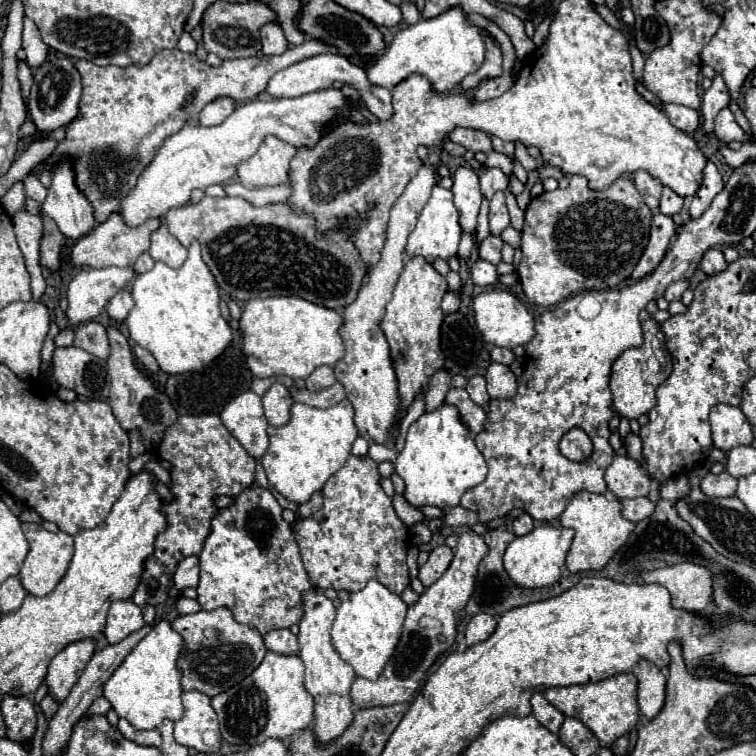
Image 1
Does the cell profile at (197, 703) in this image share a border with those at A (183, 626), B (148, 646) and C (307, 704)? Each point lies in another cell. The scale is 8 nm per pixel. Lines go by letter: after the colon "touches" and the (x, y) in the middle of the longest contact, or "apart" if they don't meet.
A: touches (199, 692)
B: touches (182, 707)
C: touches (217, 719)

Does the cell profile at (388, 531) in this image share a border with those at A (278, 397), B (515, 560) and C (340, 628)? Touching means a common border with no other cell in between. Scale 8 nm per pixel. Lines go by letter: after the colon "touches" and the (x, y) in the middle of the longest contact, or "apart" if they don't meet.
A: apart
B: apart
C: touches (377, 582)

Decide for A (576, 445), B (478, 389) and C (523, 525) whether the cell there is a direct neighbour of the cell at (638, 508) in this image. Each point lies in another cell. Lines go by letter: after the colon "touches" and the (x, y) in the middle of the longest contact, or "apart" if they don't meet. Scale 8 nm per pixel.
A: apart
B: apart
C: apart

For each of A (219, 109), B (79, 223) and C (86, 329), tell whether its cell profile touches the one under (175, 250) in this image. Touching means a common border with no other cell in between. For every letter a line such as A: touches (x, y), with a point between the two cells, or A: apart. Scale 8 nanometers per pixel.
A: apart
B: apart
C: apart

